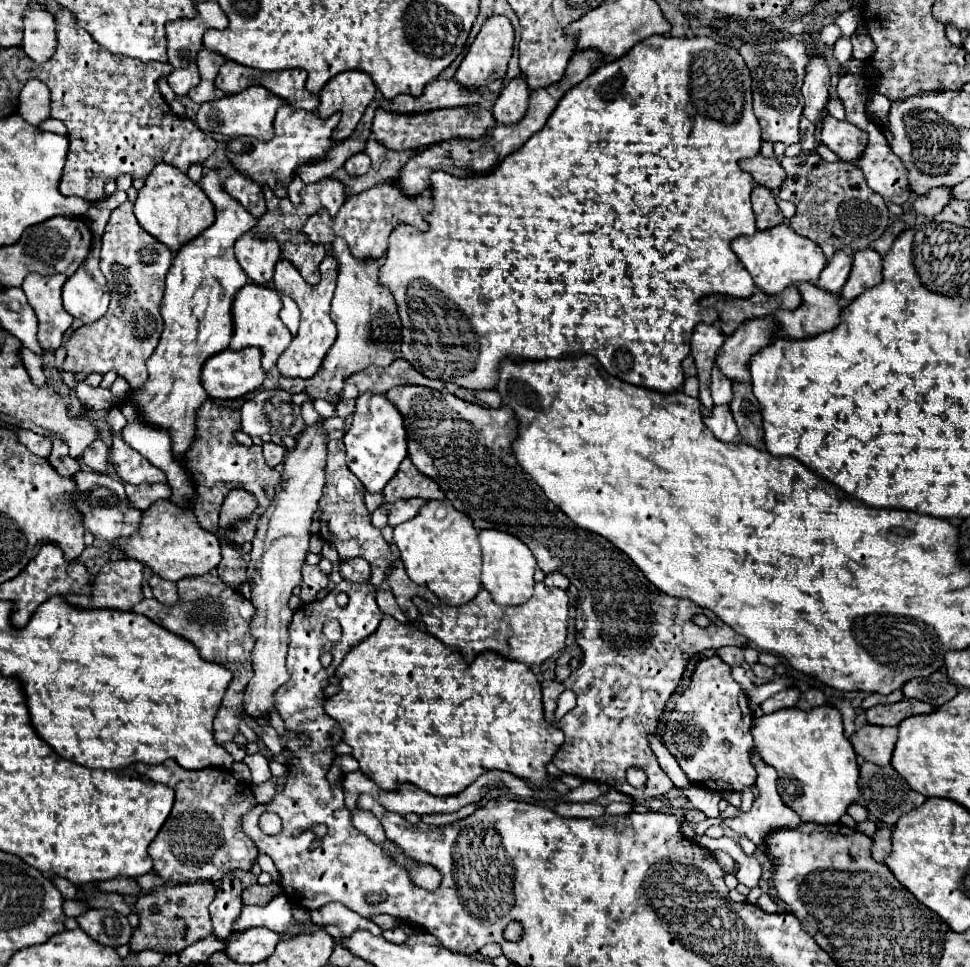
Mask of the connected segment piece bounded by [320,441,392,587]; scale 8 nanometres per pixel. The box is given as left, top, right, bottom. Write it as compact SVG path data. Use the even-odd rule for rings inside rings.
M330 441L328 443L328 467L326 467L326 487L324 495L320 499L320 537L332 545L336 545L338 555L342 561L352 559L352 557L362 557L370 563L372 575L370 583L374 587L380 587L384 581L390 563L392 563L392 553L390 545L384 541L380 529L376 529L370 523L370 513L364 505L364 485L360 479L346 467L346 449L342 441Z

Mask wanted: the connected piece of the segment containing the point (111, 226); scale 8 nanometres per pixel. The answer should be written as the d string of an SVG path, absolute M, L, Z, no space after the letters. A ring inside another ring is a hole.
M126 201L120 207L116 207L102 235L100 251L100 269L108 279L112 297L110 307L102 319L84 325L72 333L70 341L66 343L68 355L60 365L60 371L104 375L110 369L116 369L118 375L124 377L132 389L144 385L148 379L146 359L156 349L162 333L160 301L170 263L172 251L138 225L132 211L132 203Z

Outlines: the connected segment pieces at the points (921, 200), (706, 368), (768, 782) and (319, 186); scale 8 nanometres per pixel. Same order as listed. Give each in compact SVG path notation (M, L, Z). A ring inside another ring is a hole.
M936 187L932 191L928 191L926 195L920 195L914 201L914 209L920 215L936 215L940 213L948 203L952 201L952 191L946 187Z
M696 325L694 333L692 333L692 357L698 369L698 381L700 381L700 403L702 403L702 415L712 415L712 397L710 397L710 371L712 365L716 361L716 353L724 343L724 335L718 331L718 327L714 325Z
M752 751L752 755L750 755L750 759L752 759L752 763L754 763L754 767L756 767L756 773L758 773L756 785L758 785L758 789L760 789L760 795L756 797L756 801L754 801L754 805L752 805L752 809L750 809L748 813L742 812L735 818L726 818L724 819L724 823L726 823L734 833L746 835L750 841L756 843L756 847L758 847L762 853L766 853L766 839L768 839L768 835L770 835L772 831L778 831L778 829L796 829L796 827L802 823L802 819L800 819L790 807L786 807L784 801L780 799L780 795L778 795L778 791L776 791L776 771L772 771L772 767L766 765L766 763L760 759L760 755L754 753L754 751Z
M294 177L288 185L288 203L292 203L292 211L296 211L300 219L308 219L320 209L328 209L328 213L334 215L344 201L346 195L342 183L330 177L312 185L304 185L298 177Z

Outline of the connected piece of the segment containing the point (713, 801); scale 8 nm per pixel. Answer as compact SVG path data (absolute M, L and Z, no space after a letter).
M694 785L684 787L682 793L684 793L684 797L692 803L692 807L700 809L702 813L706 813L706 817L720 817L718 803L720 803L720 799L722 799L722 793L710 791L710 789L704 789L704 787L694 787Z

